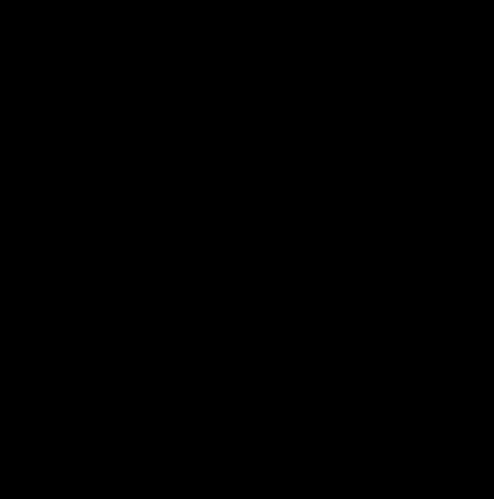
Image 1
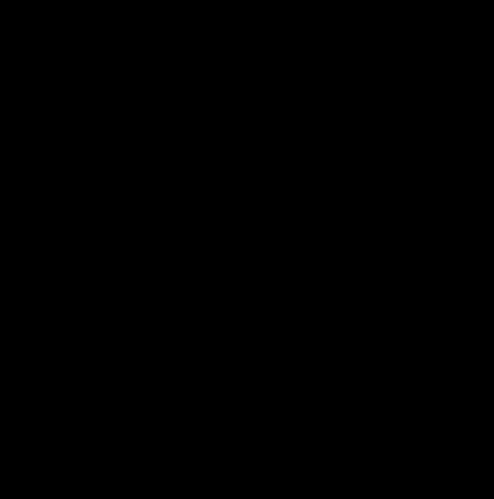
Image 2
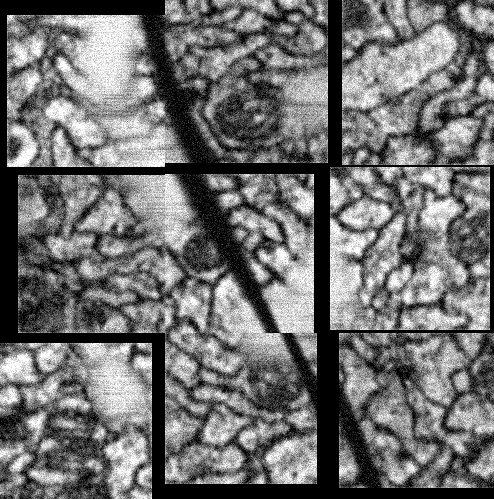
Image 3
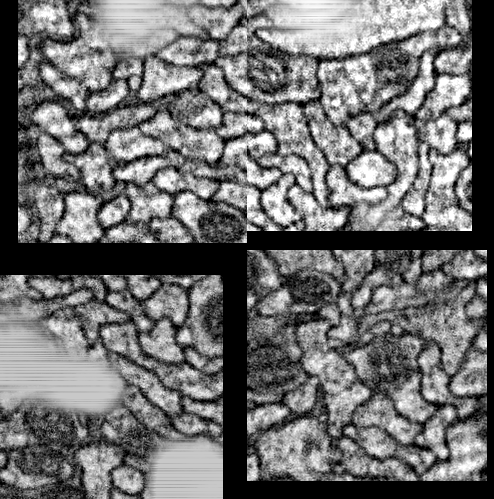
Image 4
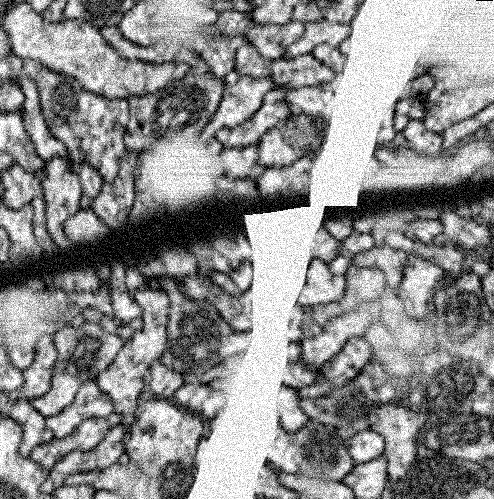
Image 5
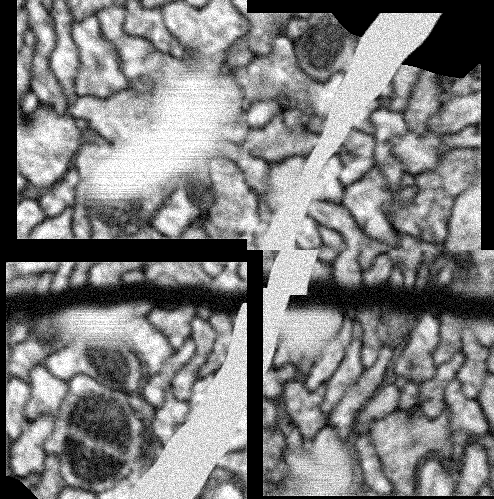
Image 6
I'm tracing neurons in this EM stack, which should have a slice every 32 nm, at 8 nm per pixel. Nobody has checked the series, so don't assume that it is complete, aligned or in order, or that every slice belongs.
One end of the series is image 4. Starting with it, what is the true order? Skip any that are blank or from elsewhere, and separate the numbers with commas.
4, 5, 6, 3

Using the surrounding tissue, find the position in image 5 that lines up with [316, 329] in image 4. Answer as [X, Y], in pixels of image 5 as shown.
[151, 302]

